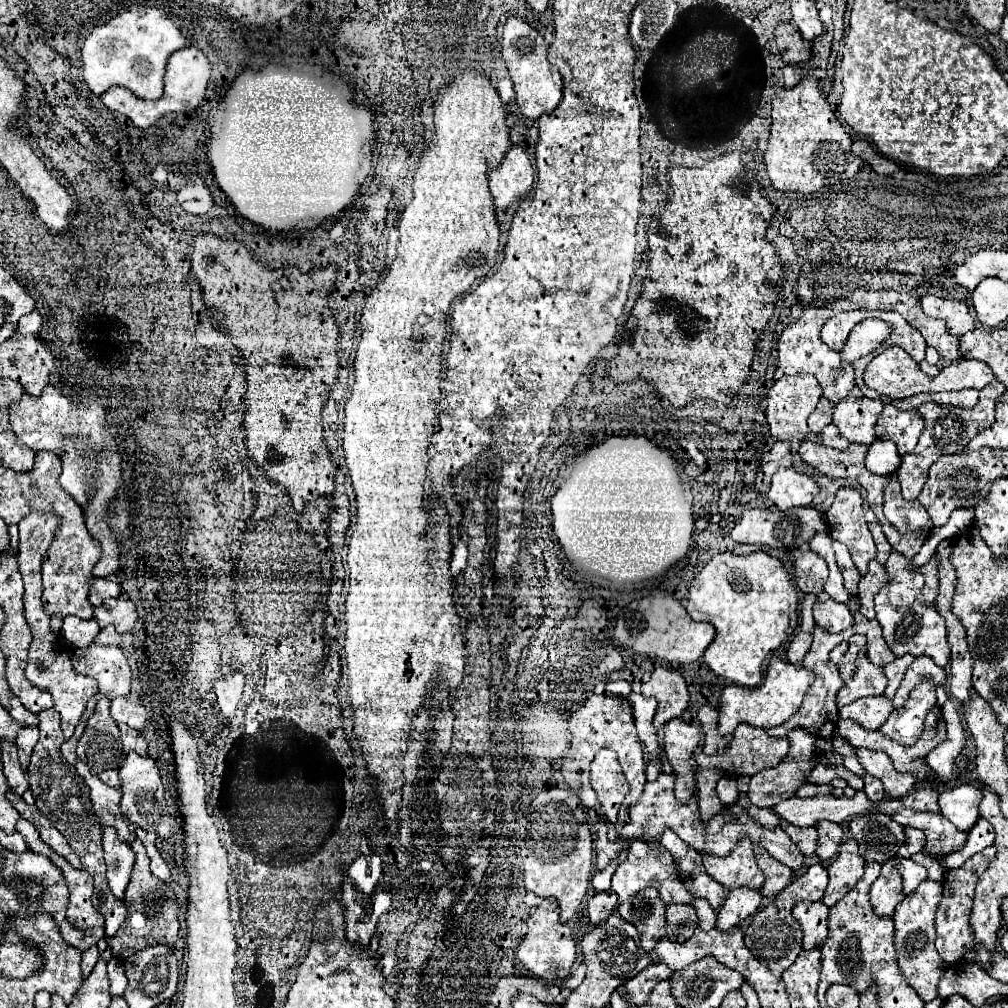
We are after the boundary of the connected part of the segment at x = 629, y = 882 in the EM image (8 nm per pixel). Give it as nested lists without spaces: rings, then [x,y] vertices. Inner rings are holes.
[[[633,840],[629,846],[629,854],[625,858],[623,864],[617,866],[615,874],[613,874],[613,886],[611,890],[617,894],[619,904],[625,902],[629,896],[633,896],[635,892],[647,888],[647,886],[655,886],[661,894],[661,900],[665,904],[671,902],[681,902],[681,904],[689,904],[691,902],[691,894],[685,888],[685,884],[681,882],[681,878],[677,876],[675,870],[675,862],[673,856],[667,852],[667,848],[663,848],[661,844],[651,844],[651,842],[643,842],[643,840]]]

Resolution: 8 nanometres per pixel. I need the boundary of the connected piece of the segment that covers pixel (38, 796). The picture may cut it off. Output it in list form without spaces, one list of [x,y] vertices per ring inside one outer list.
[[[55,708],[39,712],[39,742],[31,754],[31,764],[29,764],[29,788],[33,790],[35,804],[41,810],[45,818],[53,822],[53,826],[67,838],[69,846],[81,860],[81,868],[87,870],[93,880],[95,880],[95,892],[93,892],[93,906],[103,914],[105,918],[105,936],[111,938],[115,936],[117,928],[125,920],[125,904],[117,900],[105,878],[105,866],[103,866],[103,846],[101,846],[101,824],[93,812],[93,804],[87,794],[87,784],[83,778],[77,774],[75,766],[71,766],[63,754],[61,754],[61,744],[63,744],[63,732],[61,732],[61,722],[59,722],[59,712]]]

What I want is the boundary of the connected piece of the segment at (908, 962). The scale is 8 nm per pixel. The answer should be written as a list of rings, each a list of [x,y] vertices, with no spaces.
[[[925,880],[913,894],[905,896],[905,900],[895,908],[895,948],[897,948],[897,962],[901,968],[903,978],[907,984],[919,994],[923,1002],[931,1002],[937,998],[937,982],[945,974],[947,964],[939,958],[935,950],[935,910],[941,900],[941,884],[933,880]]]

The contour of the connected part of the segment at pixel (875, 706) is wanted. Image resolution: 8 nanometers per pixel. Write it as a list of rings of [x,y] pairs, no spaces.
[[[871,696],[843,706],[839,710],[839,718],[841,720],[851,718],[867,730],[879,730],[879,726],[883,726],[883,722],[889,718],[891,710],[893,710],[893,704],[889,698]]]

